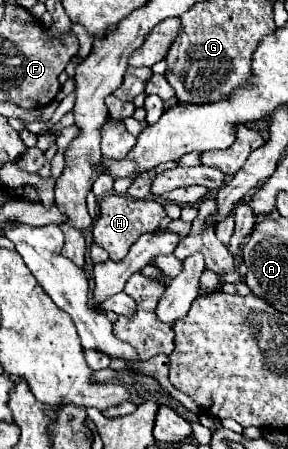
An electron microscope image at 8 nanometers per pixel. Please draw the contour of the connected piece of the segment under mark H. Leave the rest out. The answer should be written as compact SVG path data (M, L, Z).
M107 193L99 201L99 219L93 225L93 243L105 249L109 253L109 259L121 261L127 255L129 247L137 241L137 237L147 231L155 231L163 217L165 217L165 209L159 201L153 201L153 199L135 201L115 193Z

